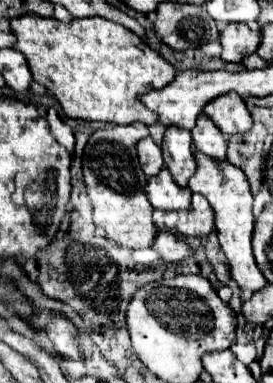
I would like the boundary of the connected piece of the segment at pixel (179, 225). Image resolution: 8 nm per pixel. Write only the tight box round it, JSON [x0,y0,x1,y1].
[165,194,214,236]

